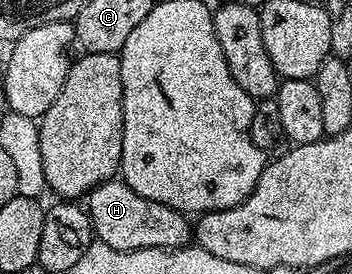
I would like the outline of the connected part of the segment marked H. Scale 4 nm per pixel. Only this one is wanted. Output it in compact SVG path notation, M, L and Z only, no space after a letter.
M119 177L92 189L91 194L86 196L85 210L91 217L94 238L109 245L109 249L176 251L179 247L188 246L193 239L193 223L184 212L174 211L172 207L157 201L149 201L141 197L141 193L133 193L133 189L129 189L129 185Z

